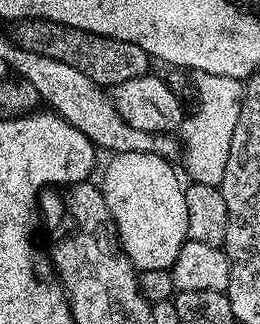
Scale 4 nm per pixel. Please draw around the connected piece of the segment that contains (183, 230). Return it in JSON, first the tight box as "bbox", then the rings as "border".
{"bbox":[102,152,189,271],"border":[[[122,152],[109,159],[102,189],[126,256],[137,271],[171,270],[178,252],[189,241],[181,175],[178,170],[176,175],[169,159],[150,152]]]}

